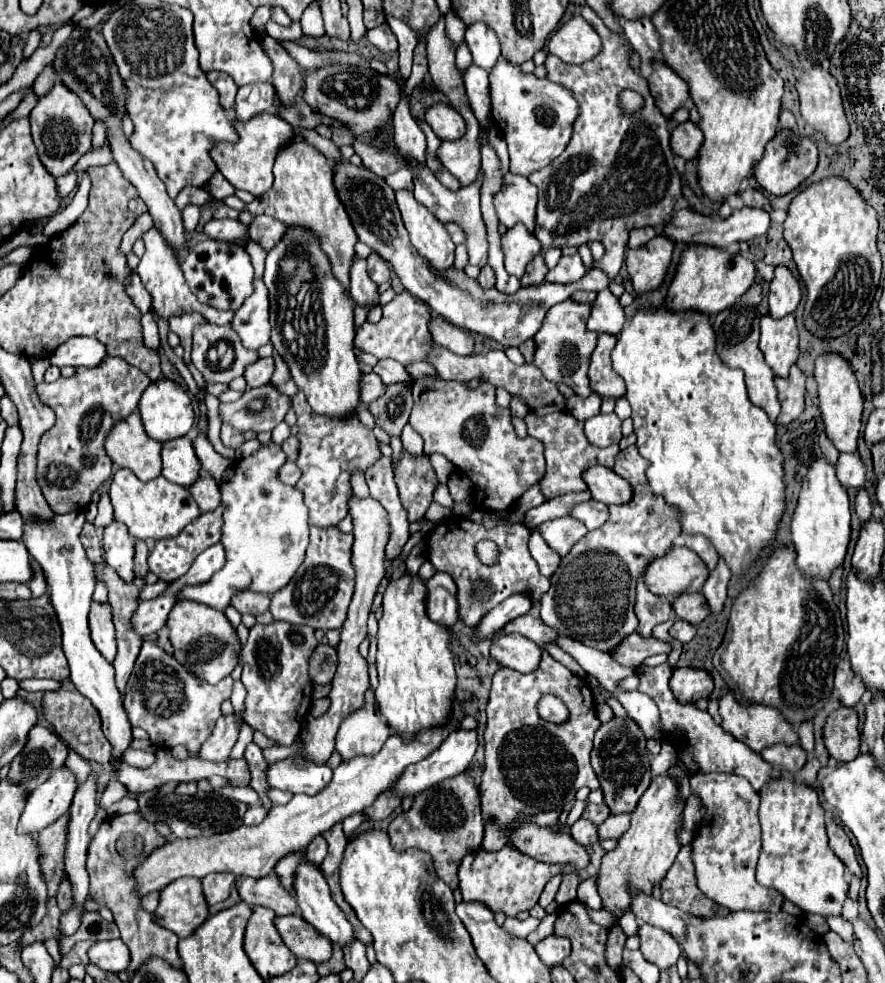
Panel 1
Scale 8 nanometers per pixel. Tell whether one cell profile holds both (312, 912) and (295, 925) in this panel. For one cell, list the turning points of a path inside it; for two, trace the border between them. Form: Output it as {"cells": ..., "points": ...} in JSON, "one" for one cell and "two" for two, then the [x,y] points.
{"cells":"two","points":[[298,913],[304,921],[307,921],[313,927],[313,930],[316,930],[322,937],[325,937],[325,940],[329,940],[329,944],[334,945]]}

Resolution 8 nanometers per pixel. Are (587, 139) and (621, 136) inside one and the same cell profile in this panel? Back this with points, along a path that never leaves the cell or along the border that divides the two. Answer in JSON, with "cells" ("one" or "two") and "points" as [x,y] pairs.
{"cells":"one","points":[[604,134]]}

